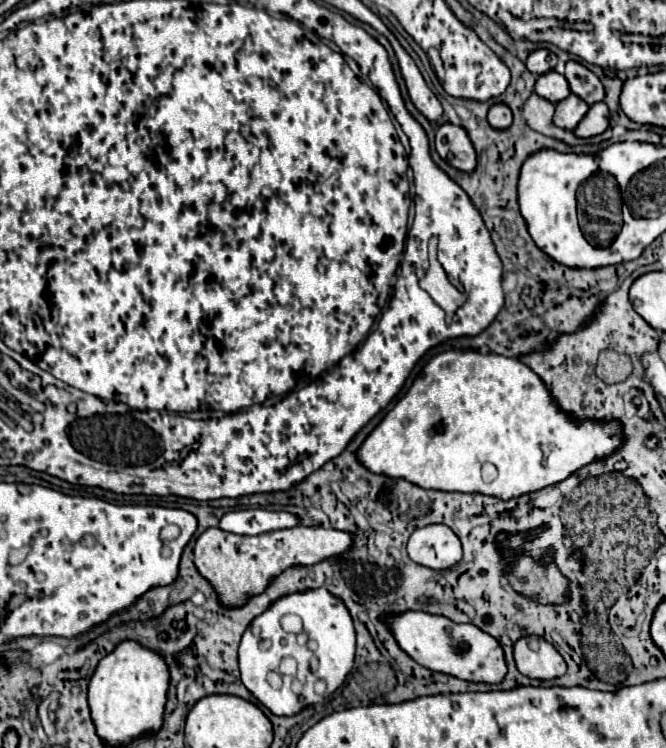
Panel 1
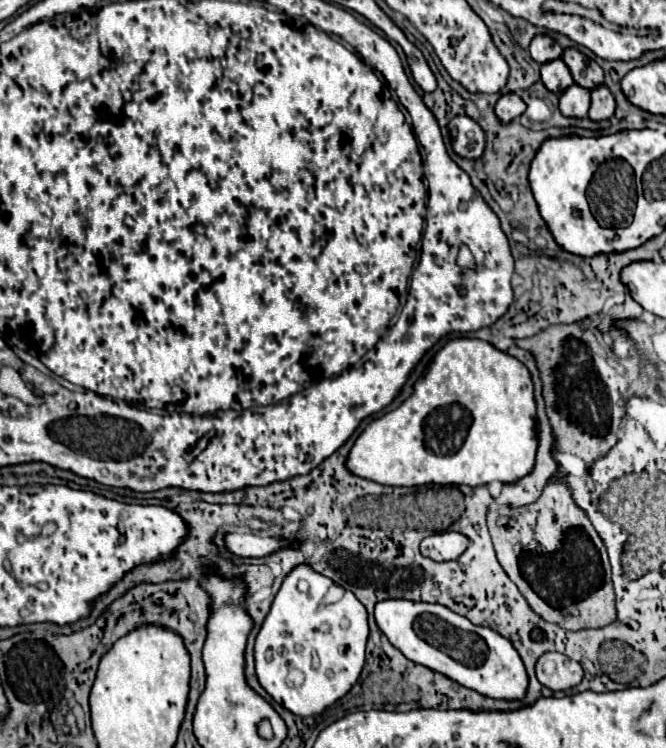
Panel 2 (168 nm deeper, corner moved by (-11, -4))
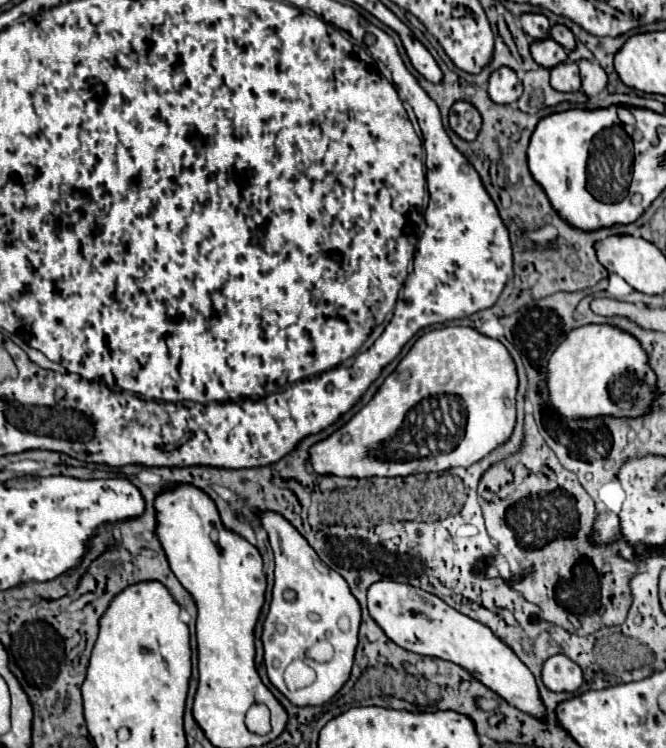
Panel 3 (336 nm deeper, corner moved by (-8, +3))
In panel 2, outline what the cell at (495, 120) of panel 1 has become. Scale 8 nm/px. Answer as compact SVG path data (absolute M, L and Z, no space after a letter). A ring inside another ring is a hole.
M516 93L502 95L498 99L498 103L496 103L496 115L504 123L510 123L512 119L520 117L524 113L524 109L526 109L526 105L524 105L524 101Z

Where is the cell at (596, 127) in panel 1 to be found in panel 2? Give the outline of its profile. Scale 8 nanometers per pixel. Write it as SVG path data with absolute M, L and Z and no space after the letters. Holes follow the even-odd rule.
M600 85L592 91L592 105L590 105L590 113L588 117L592 121L606 121L610 117L614 117L614 99L612 99L612 93L608 91L606 85Z

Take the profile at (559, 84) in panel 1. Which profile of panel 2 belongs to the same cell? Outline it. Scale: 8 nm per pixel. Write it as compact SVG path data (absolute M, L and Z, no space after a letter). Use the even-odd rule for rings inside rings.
M556 59L552 63L544 63L540 73L542 73L542 81L544 81L546 89L556 95L564 93L570 85L574 85L574 79L562 59Z

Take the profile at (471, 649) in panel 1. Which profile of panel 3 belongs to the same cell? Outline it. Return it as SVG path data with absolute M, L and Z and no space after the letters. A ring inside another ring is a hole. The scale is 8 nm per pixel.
M379 580L369 586L367 606L371 618L397 646L421 656L435 656L441 660L455 662L473 676L477 676L477 680L481 680L487 688L497 692L511 706L519 708L521 712L533 718L545 720L547 710L539 698L533 674L515 656L515 652L501 640L497 640L497 636L493 636L493 632L481 622L471 620L469 616L447 606L441 598L421 588L393 580Z

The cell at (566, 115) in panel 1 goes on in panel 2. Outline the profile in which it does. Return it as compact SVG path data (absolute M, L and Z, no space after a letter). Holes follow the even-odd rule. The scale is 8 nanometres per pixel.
M578 85L568 87L564 95L560 95L560 113L564 117L576 117L584 119L590 109L590 91Z

